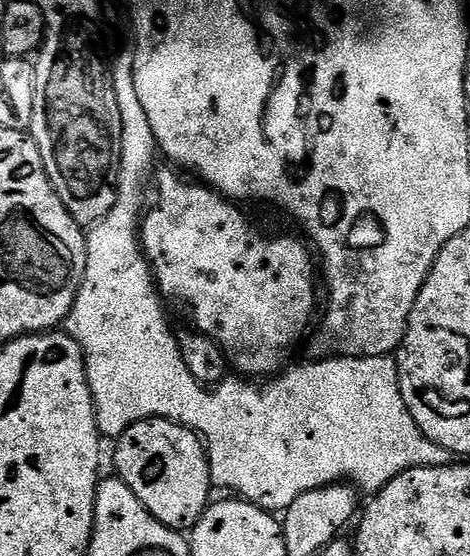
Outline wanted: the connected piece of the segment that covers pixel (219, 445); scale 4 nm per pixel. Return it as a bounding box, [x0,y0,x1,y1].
[65,81,452,512]

